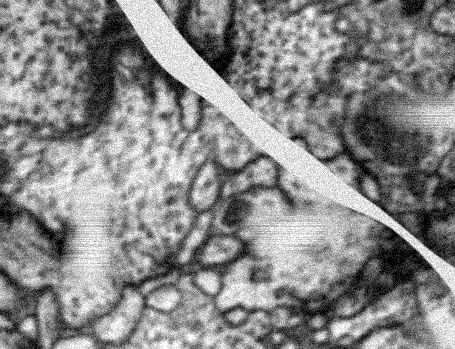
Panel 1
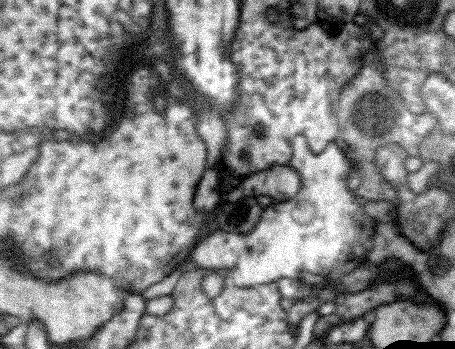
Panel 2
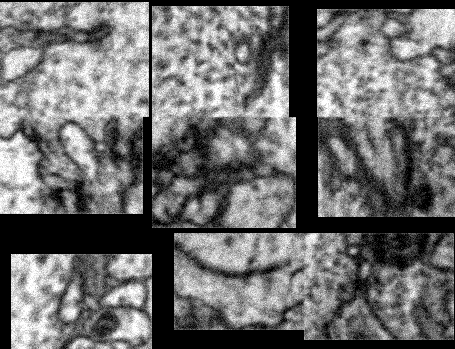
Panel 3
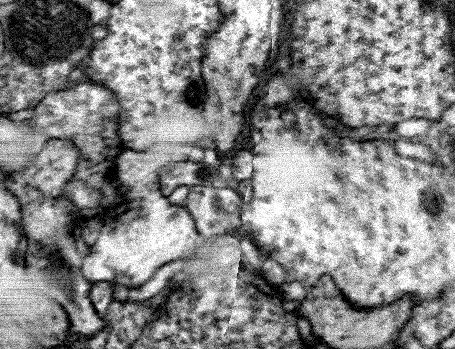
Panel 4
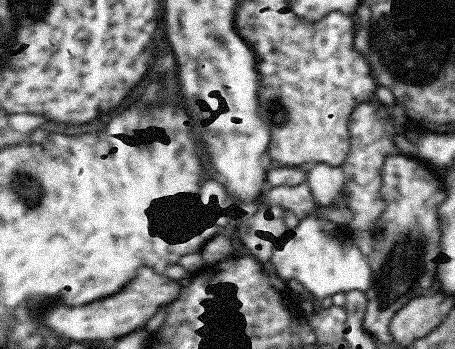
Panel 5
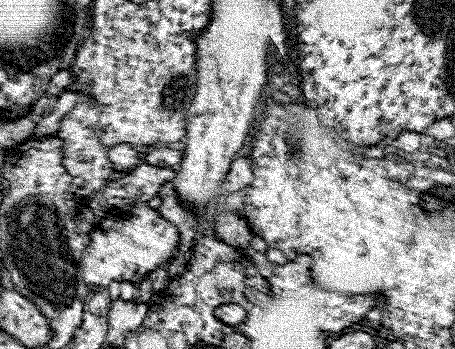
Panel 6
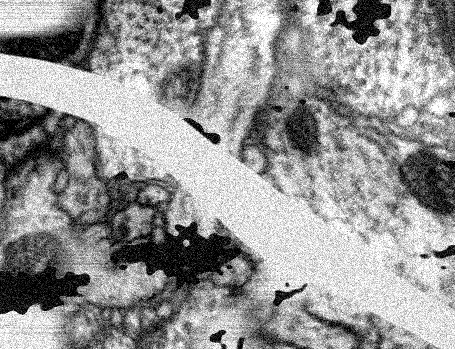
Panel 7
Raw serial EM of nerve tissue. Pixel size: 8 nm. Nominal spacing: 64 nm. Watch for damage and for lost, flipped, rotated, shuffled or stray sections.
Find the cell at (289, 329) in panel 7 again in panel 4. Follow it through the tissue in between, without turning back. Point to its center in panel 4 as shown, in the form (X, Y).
(334, 321)

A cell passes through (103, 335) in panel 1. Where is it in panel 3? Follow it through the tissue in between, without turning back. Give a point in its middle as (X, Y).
(298, 288)

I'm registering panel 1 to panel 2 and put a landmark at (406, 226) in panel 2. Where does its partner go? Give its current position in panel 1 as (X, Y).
(427, 236)

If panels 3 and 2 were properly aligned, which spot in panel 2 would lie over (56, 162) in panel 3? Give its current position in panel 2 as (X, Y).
(368, 182)

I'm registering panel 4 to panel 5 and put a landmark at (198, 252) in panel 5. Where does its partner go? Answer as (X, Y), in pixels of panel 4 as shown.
(266, 258)

